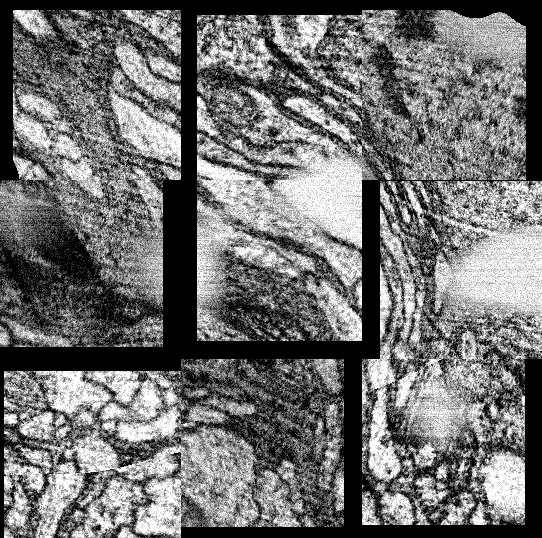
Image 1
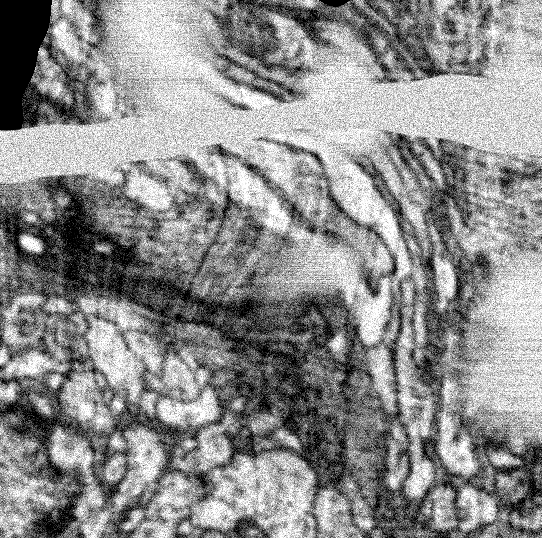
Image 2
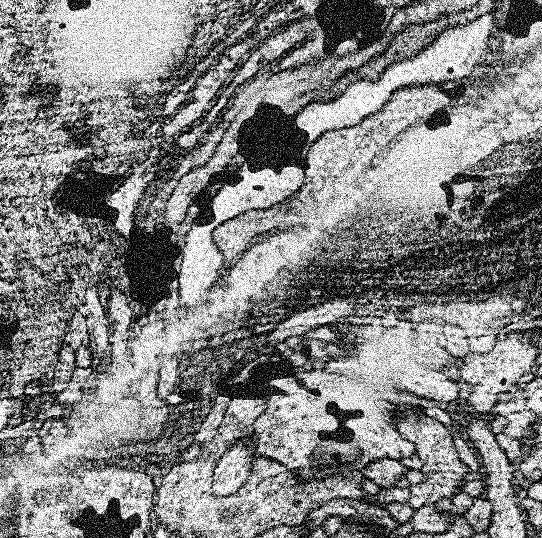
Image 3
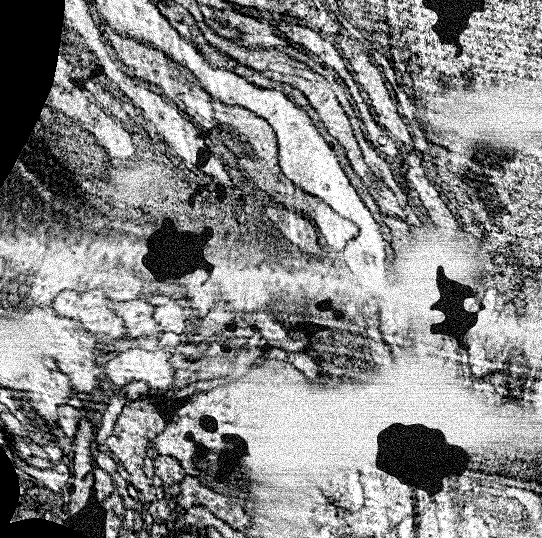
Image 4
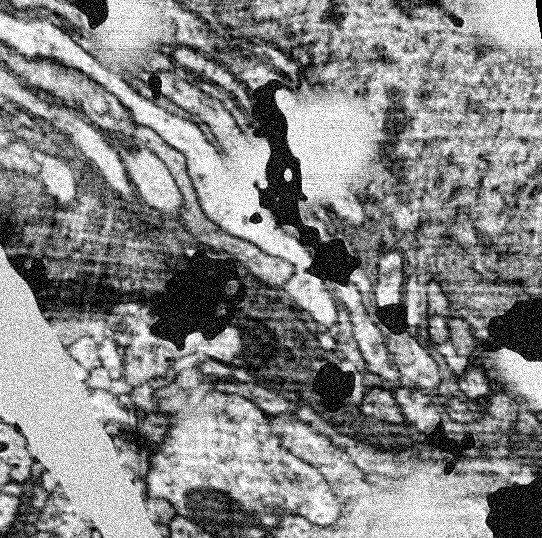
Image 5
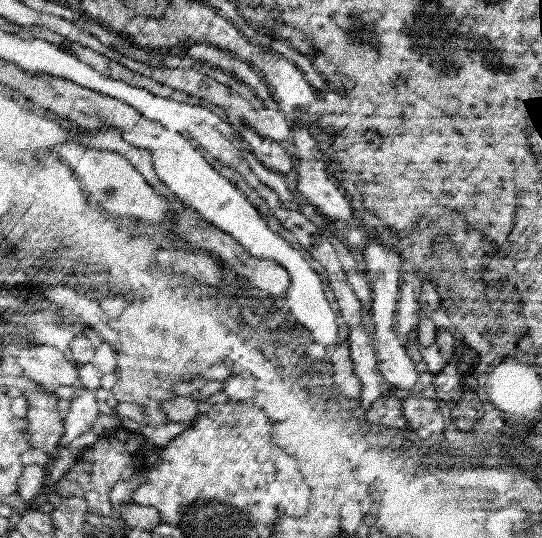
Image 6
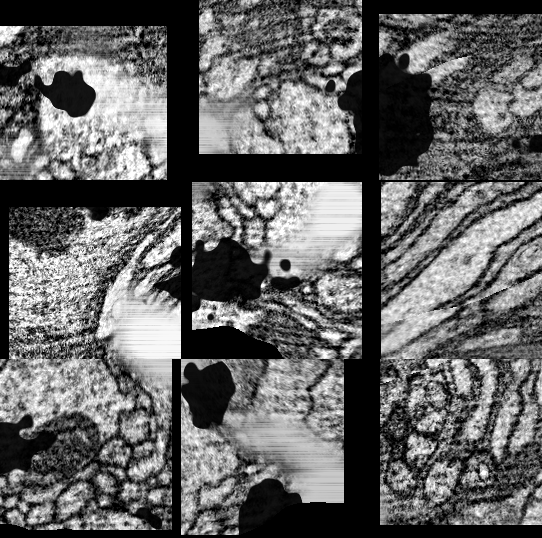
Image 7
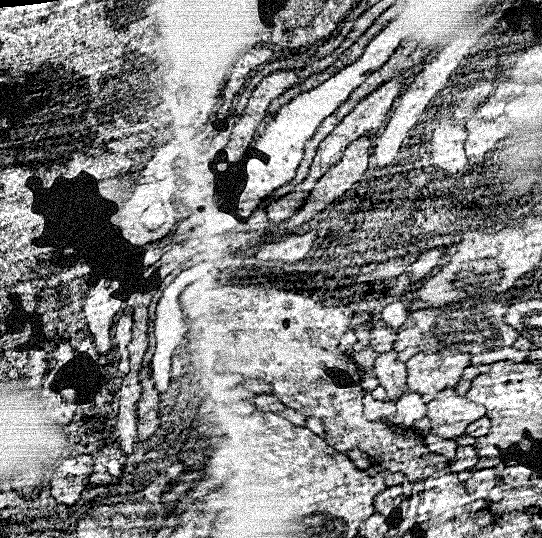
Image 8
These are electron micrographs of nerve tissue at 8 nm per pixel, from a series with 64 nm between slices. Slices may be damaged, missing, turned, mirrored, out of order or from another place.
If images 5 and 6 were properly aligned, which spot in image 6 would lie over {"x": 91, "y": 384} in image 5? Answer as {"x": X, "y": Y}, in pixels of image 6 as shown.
{"x": 80, "y": 386}

